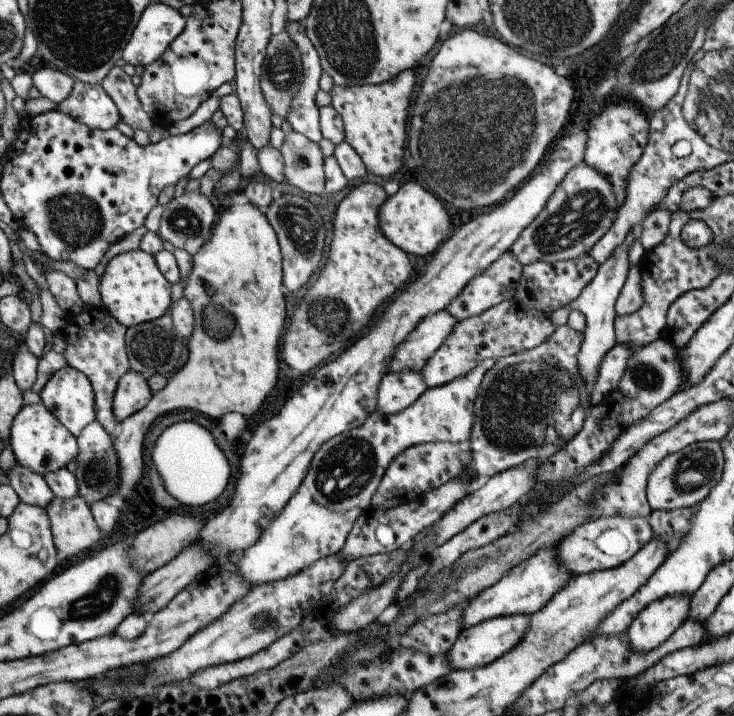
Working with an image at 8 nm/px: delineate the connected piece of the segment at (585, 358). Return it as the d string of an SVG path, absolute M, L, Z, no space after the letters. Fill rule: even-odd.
M632 229L629 234L625 236L625 240L621 242L621 246L617 246L617 248L613 250L613 254L611 254L609 258L605 258L605 260L597 266L595 277L581 290L576 300L573 300L573 302L567 304L567 306L561 306L561 308L553 310L553 312L548 315L549 322L557 327L566 325L567 316L571 310L583 314L585 327L582 343L577 354L577 372L581 374L581 378L585 380L588 388L593 385L595 378L597 378L601 358L616 344L613 332L613 318L615 318L616 314L613 310L613 306L615 305L615 298L617 298L623 287L628 268L630 267L627 250L629 250L629 246L633 244L633 240L638 238L637 233L638 229Z

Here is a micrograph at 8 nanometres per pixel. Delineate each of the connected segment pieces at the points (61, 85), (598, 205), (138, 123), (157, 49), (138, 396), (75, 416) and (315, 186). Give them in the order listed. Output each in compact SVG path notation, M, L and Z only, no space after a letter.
M44 65L36 72L30 72L32 86L41 97L59 103L69 97L74 81L59 70Z
M585 162L575 164L557 184L537 217L517 236L508 249L525 268L533 262L553 264L587 253L614 222L615 198L609 182Z
M112 67L101 80L100 86L116 105L120 121L127 124L133 131L143 130L148 133L153 130L154 124L141 109L135 87L122 68Z
M158 1L149 4L122 51L122 59L131 66L148 66L161 56L185 26L185 18Z
M131 370L125 372L119 378L111 400L111 412L115 416L115 422L120 425L123 420L133 415L133 412L141 410L151 398L151 394L141 374Z
M65 366L49 376L39 400L74 438L95 419L91 384L71 367Z
M291 130L283 134L278 152L283 162L285 182L305 194L319 196L324 193L324 157L317 143Z

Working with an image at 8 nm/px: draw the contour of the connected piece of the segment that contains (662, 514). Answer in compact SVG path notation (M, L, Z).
M681 508L667 511L653 510L647 517L651 526L651 538L665 540L667 555L677 550L681 538L689 530L689 520L693 516L693 508Z

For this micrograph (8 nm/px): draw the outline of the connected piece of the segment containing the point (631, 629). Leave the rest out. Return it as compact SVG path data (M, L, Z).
M671 594L647 604L626 629L625 640L629 642L631 650L647 653L668 640L687 618L689 598L687 594Z

